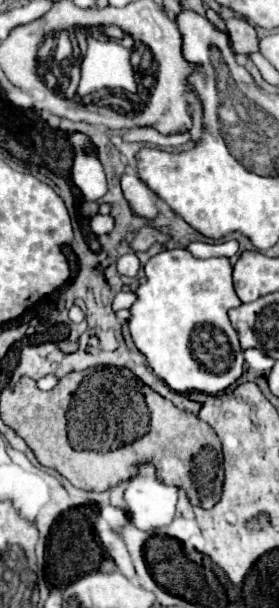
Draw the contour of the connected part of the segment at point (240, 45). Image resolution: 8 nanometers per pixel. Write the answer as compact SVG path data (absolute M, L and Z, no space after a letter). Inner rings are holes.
M240 16L230 18L228 22L228 30L230 30L230 42L234 52L242 52L242 54L250 54L258 50L258 36L256 30Z

